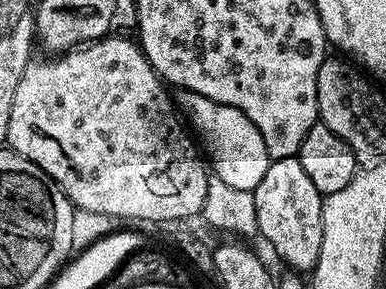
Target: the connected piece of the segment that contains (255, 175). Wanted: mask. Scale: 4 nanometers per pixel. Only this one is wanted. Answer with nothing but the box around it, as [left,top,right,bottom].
[176,91,272,191]

